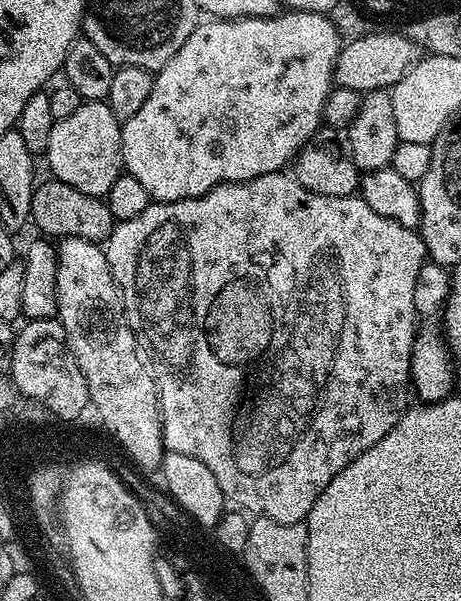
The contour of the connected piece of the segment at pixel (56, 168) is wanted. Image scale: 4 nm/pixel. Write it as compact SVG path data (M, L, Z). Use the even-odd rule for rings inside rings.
M80 101L77 112L60 118L49 132L45 151L47 166L56 179L77 188L78 192L102 199L113 188L123 165L121 149L121 120L112 112L106 101Z

